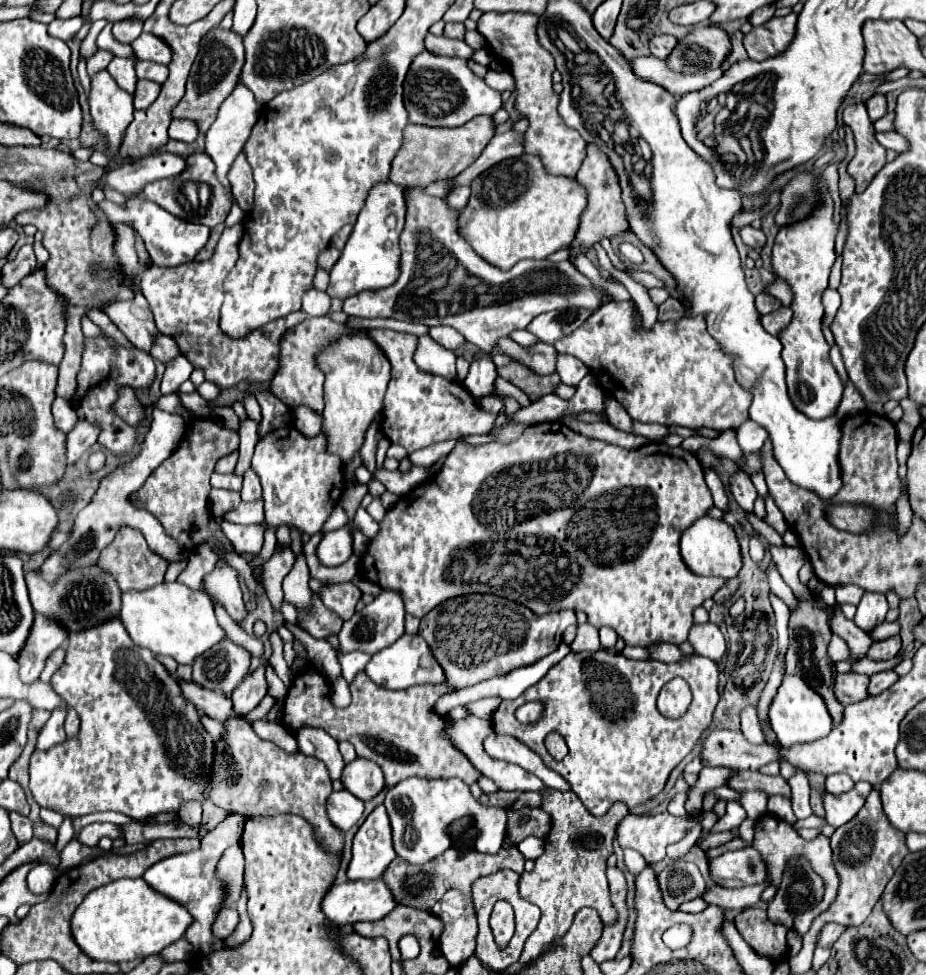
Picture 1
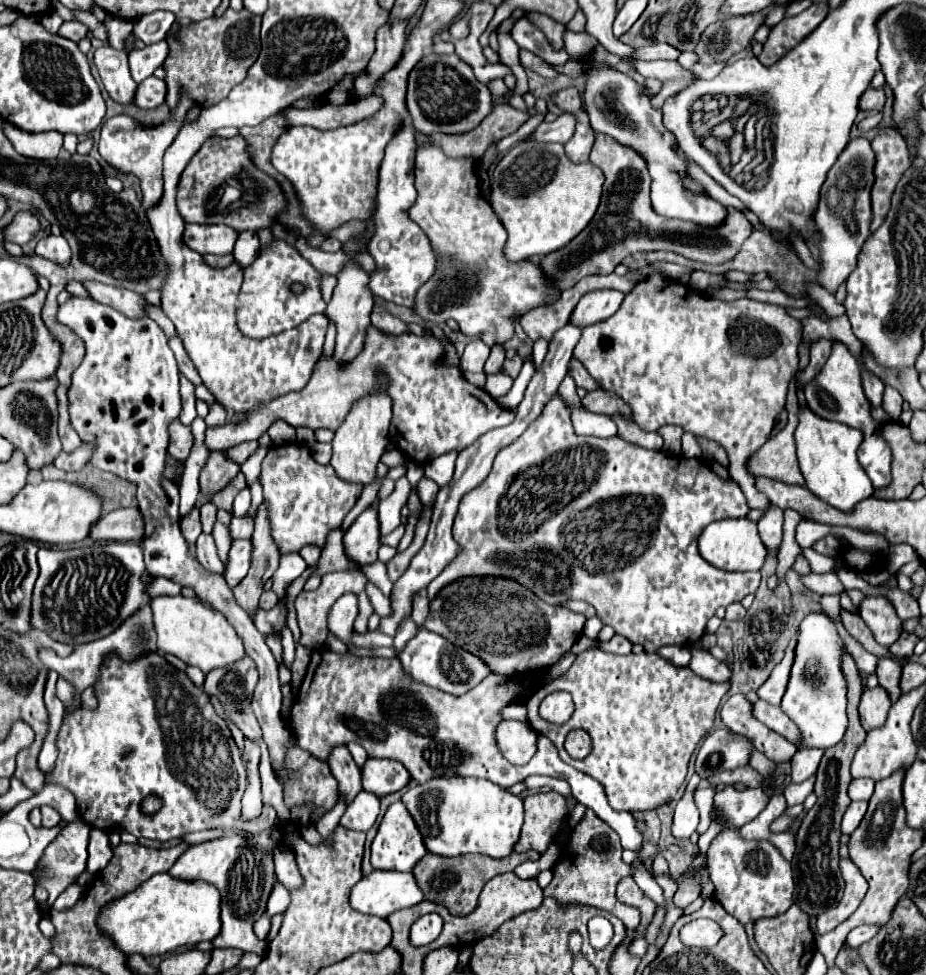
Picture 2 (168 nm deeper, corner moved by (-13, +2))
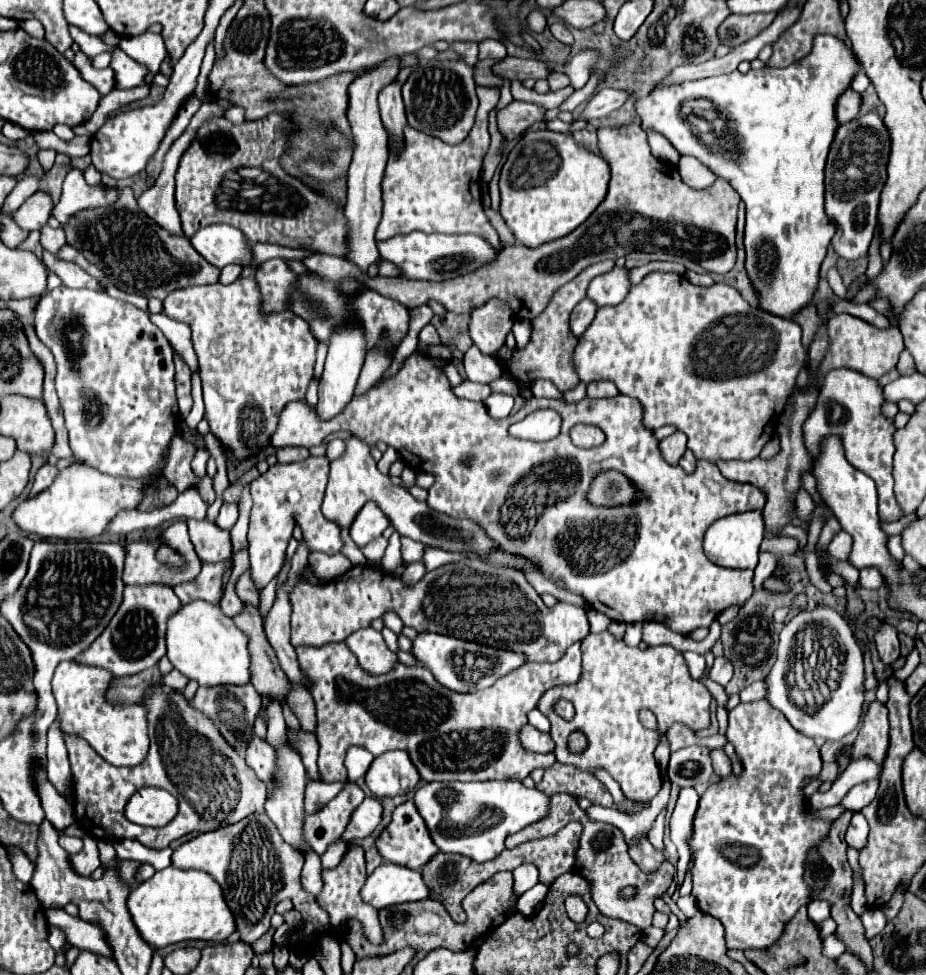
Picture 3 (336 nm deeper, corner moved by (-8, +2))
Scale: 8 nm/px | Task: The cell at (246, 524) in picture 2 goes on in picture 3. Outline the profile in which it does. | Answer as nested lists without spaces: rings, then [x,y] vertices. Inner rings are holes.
[[[188,519],[188,531],[190,531],[190,539],[196,547],[196,553],[202,561],[222,561],[226,557],[232,555],[232,541],[230,541],[230,533],[216,527],[214,523],[202,519]]]

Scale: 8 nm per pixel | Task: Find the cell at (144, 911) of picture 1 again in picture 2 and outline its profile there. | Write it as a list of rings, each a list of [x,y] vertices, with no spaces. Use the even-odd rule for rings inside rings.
[[[157,873],[133,893],[101,909],[99,929],[109,935],[123,953],[165,955],[179,945],[211,941],[221,931],[219,891],[207,881],[183,881],[169,873]]]

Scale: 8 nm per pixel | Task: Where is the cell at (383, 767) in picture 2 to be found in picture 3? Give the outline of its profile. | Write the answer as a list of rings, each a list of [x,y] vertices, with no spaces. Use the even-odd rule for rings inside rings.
[[[388,751],[372,761],[364,779],[372,795],[394,797],[412,791],[420,775],[404,751]]]

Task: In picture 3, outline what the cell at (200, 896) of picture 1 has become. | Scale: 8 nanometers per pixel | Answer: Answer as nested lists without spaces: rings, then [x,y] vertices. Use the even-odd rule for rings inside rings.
[[[250,815],[246,819],[242,819],[240,823],[228,825],[228,827],[220,827],[216,831],[208,831],[202,833],[186,843],[182,843],[174,853],[172,853],[172,867],[176,869],[198,869],[204,871],[208,875],[214,877],[214,881],[222,887],[224,891],[224,901],[228,905],[228,909],[232,911],[234,919],[236,919],[236,931],[240,933],[240,941],[244,943],[256,943],[260,937],[264,937],[270,931],[270,917],[274,913],[274,907],[278,901],[290,897],[294,903],[294,909],[302,913],[302,917],[312,923],[318,931],[326,933],[328,931],[328,913],[322,911],[316,905],[316,899],[312,895],[308,895],[302,887],[300,887],[300,871],[304,865],[304,857],[296,855],[296,851],[292,851],[292,847],[288,847],[288,843],[284,843],[284,839],[280,839],[280,833],[276,831],[276,825],[266,817],[266,815]]]

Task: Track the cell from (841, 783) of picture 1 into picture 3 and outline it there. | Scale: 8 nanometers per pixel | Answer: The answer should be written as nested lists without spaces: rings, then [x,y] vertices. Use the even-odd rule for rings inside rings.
[[[878,779],[858,783],[848,791],[848,795],[840,801],[840,805],[846,809],[852,809],[852,811],[860,811],[874,799],[876,791],[878,791]]]

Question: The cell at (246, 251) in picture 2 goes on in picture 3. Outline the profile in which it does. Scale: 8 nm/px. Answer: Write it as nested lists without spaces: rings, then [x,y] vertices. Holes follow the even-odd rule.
[[[230,263],[228,267],[222,269],[222,273],[220,273],[220,283],[228,285],[228,283],[236,281],[236,279],[240,277],[240,271],[242,271],[242,267],[240,267],[238,263]]]

